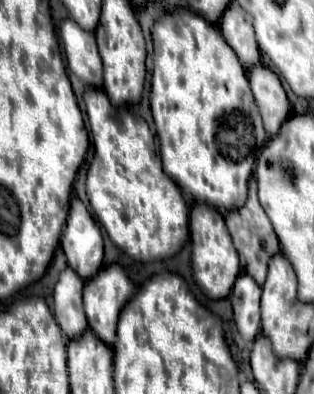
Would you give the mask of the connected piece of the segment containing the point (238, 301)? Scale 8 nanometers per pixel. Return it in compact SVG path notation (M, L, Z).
M246 271L238 275L228 295L232 301L234 321L238 325L238 331L248 341L252 341L254 335L260 333L260 295L262 287Z

